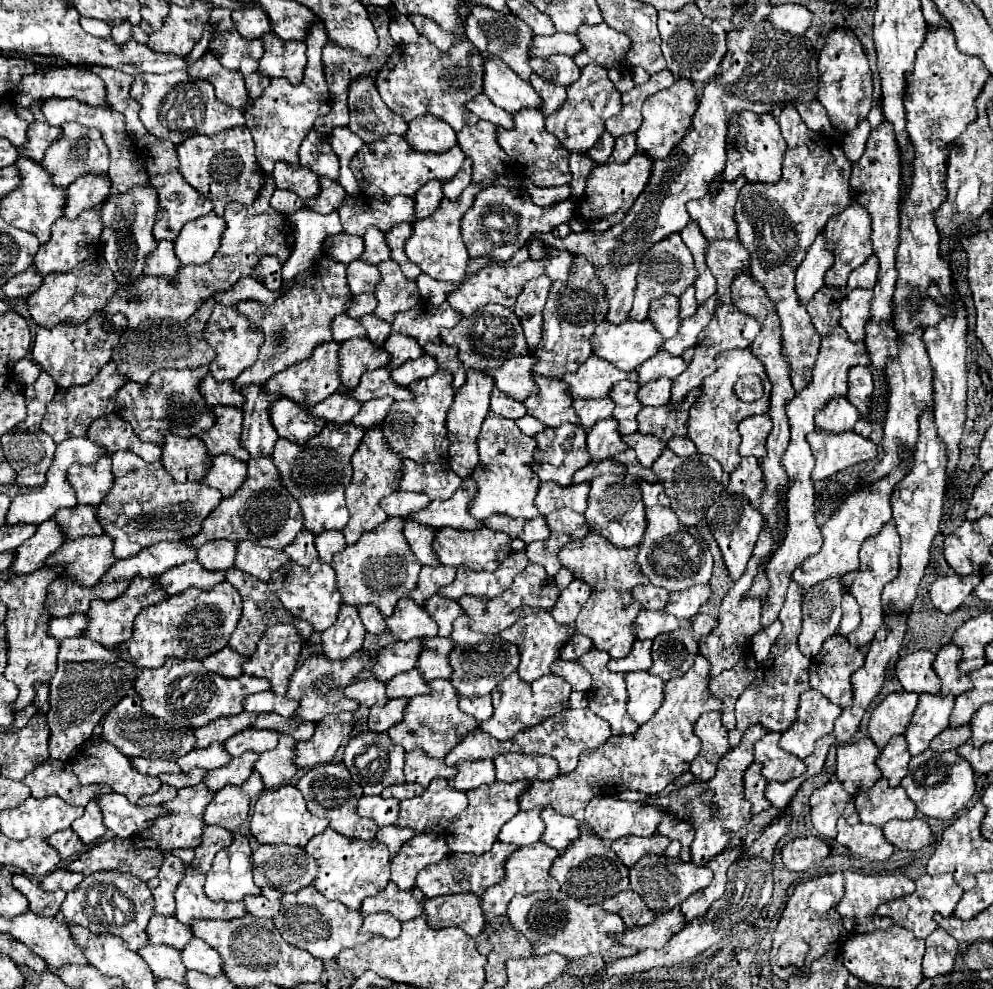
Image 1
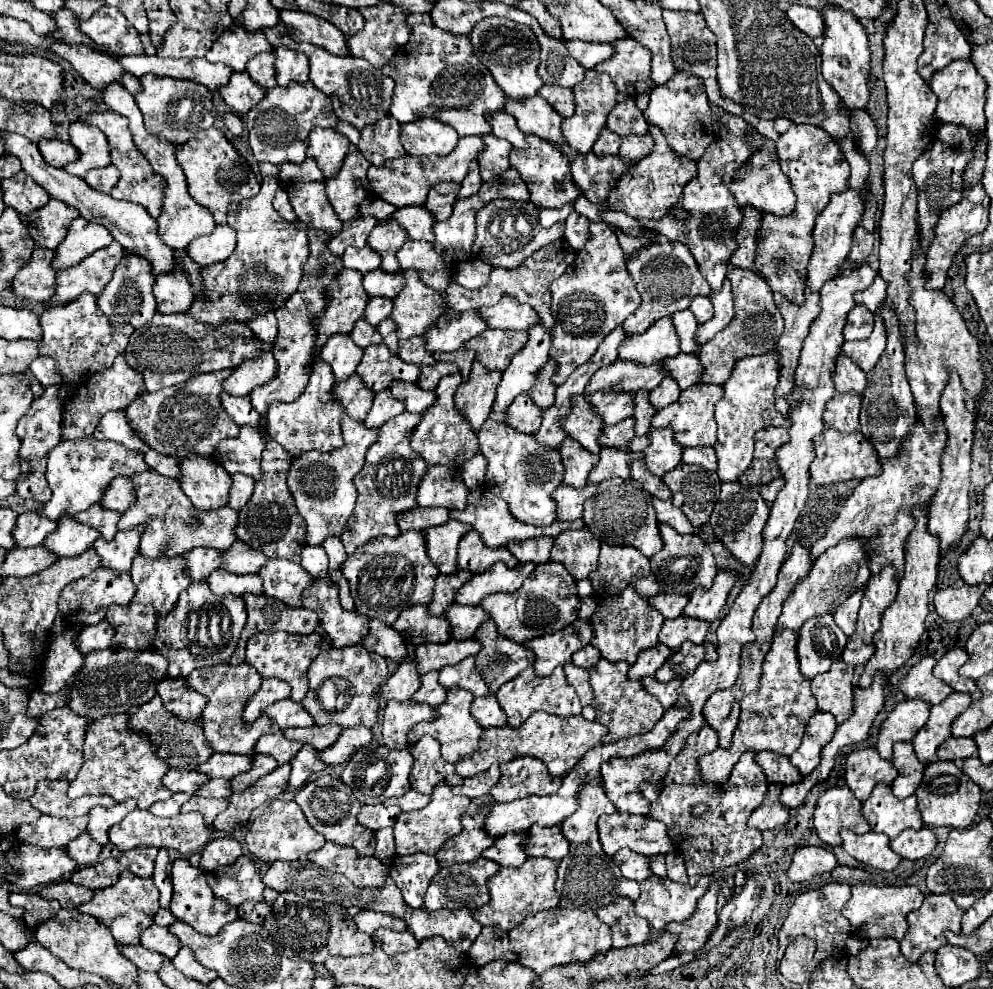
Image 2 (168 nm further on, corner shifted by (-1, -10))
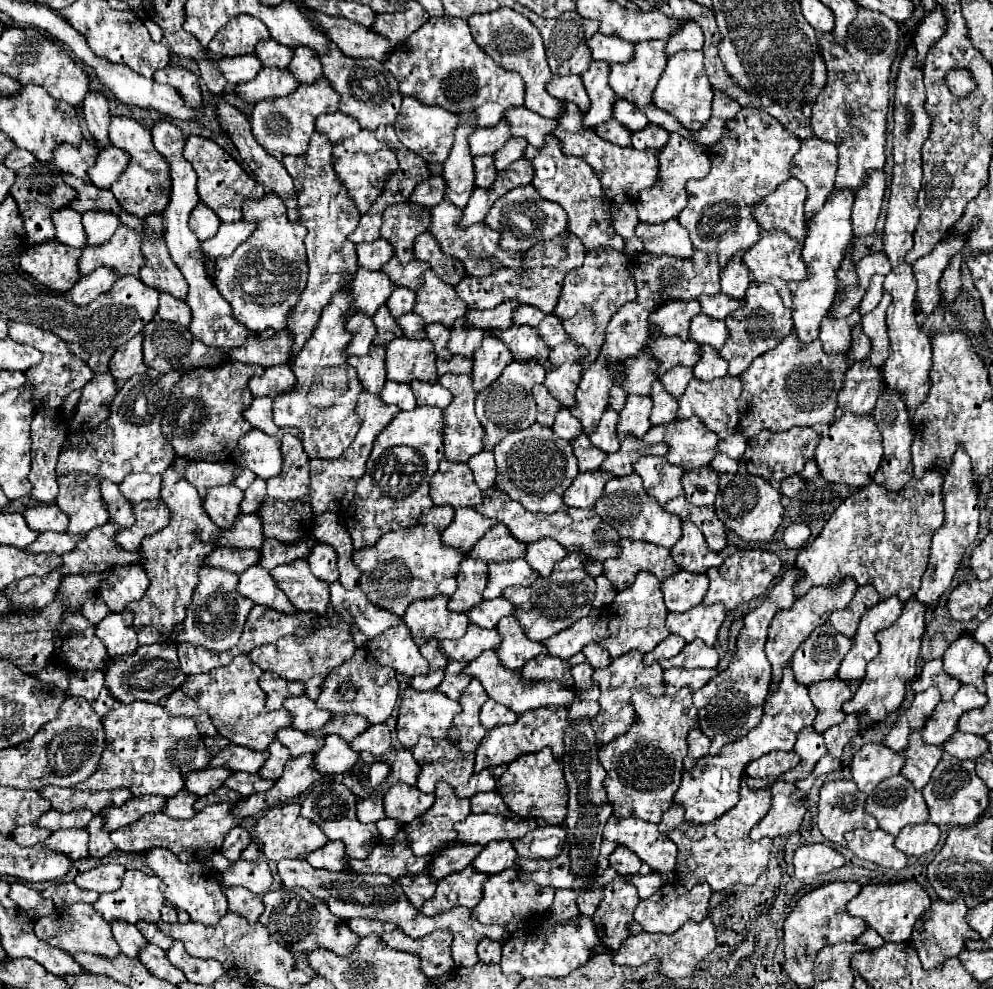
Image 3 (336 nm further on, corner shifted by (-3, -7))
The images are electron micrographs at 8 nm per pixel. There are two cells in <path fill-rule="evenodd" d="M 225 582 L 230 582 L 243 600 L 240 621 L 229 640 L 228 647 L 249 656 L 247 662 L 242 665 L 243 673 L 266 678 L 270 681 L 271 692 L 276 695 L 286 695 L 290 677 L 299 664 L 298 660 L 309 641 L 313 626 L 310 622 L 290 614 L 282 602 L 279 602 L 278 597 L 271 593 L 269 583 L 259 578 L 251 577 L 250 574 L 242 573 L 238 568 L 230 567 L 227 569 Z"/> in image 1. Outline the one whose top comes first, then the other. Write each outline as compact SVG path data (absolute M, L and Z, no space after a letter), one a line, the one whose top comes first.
M235 567L227 569L225 582L230 582L230 585L234 586L235 590L238 590L243 600L240 621L238 621L237 627L228 643L228 647L231 650L240 651L242 655L252 656L253 652L256 651L257 642L260 640L264 629L267 626L278 623L290 623L298 626L301 637L308 643L313 626L311 626L310 622L295 618L293 614L290 614L282 602L279 602L278 597L275 597L275 594L271 593L269 583L263 582L259 578L251 577L250 574L242 573L242 570L238 570Z
M278 623L267 626L257 642L256 651L243 663L242 670L250 676L266 678L270 681L271 692L276 695L286 695L290 683L290 677L299 664L299 658L306 641L301 637L298 626L290 623Z

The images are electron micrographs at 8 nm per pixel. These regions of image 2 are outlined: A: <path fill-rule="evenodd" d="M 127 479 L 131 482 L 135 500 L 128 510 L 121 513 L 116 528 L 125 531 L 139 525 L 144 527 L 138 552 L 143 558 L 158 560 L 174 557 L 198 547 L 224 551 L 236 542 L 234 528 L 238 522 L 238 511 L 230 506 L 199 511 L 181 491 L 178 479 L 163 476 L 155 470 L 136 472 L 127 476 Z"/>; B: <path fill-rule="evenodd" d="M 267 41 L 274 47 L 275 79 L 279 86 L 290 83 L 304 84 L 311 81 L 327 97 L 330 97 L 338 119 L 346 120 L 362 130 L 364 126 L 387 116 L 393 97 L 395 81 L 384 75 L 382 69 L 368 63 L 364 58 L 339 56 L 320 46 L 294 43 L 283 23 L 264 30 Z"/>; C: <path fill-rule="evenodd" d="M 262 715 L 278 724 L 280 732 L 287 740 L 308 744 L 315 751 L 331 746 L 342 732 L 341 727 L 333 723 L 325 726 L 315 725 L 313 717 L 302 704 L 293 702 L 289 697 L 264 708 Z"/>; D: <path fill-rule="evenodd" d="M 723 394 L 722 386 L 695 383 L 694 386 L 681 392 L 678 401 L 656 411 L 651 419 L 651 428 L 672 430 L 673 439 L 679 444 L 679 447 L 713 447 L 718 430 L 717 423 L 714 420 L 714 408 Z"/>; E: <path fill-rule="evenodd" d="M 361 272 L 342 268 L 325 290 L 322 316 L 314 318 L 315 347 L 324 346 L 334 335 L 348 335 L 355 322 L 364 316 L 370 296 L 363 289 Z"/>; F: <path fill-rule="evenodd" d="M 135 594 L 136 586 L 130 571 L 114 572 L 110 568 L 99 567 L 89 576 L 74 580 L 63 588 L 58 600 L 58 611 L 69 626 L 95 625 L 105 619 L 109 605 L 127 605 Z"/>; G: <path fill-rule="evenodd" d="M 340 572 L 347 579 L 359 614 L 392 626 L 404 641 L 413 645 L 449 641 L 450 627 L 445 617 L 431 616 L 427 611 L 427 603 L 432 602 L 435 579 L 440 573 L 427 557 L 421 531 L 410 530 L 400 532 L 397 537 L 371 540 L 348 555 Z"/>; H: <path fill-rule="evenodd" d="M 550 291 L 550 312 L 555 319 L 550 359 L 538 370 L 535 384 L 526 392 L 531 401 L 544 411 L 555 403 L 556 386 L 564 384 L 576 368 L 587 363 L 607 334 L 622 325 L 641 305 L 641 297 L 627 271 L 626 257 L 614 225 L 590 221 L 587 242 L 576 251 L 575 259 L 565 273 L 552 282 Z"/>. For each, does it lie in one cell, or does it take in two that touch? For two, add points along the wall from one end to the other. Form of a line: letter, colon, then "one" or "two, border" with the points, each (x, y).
A: one
B: two, border (274, 47), (285, 45), (301, 50), (308, 59), (309, 80)
C: two, border (314, 725), (304, 727), (291, 726), (280, 729)
D: one
E: one
F: one
G: two, border (426, 605), (415, 604), (405, 608), (392, 625)
H: two, border (550, 359), (555, 362), (555, 370), (550, 376), (550, 381), (555, 386)

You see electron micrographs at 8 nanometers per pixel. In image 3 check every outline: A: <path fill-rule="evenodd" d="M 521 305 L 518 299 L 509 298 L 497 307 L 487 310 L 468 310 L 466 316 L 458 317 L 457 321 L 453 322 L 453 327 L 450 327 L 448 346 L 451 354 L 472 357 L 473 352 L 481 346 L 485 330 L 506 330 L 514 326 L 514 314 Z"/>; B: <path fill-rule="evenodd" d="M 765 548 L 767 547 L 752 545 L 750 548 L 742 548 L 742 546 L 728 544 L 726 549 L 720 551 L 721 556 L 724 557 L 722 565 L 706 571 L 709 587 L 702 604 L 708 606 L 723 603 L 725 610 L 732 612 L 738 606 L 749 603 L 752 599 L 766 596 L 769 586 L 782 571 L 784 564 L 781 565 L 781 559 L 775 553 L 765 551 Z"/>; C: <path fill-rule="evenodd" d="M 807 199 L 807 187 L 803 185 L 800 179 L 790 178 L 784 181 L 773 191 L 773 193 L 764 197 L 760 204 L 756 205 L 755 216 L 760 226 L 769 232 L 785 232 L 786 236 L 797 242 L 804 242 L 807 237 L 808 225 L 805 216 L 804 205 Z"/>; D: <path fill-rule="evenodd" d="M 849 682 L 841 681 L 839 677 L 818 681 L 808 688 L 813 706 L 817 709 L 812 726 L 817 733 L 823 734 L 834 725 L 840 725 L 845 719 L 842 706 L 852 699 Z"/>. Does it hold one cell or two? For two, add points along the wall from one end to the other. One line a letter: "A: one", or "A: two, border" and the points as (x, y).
A: two, border (466, 316), (469, 325), (477, 325), (484, 330)
B: one
C: one
D: one

